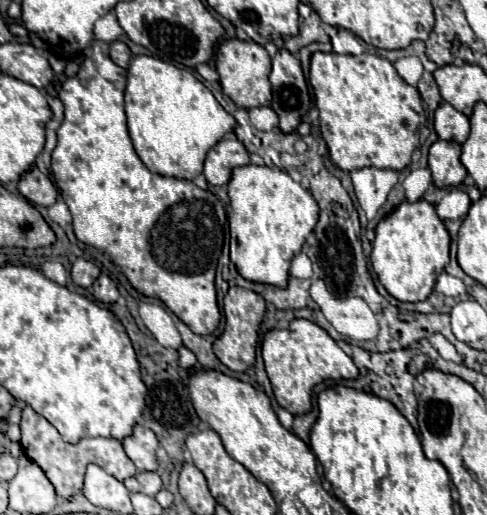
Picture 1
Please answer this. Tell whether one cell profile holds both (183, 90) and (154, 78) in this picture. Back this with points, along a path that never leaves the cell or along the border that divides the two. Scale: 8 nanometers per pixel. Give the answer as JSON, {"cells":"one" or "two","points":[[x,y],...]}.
{"cells":"one","points":[[182,98]]}

